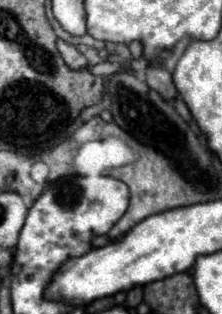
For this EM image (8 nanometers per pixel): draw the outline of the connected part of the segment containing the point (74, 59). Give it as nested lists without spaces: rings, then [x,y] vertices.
[[[56,40],[56,46],[58,46],[58,52],[62,54],[64,62],[66,62],[72,70],[80,70],[80,68],[86,68],[86,66],[88,66],[86,58],[80,54],[80,50],[78,50],[76,46],[72,46],[72,44],[64,42],[64,40]]]

